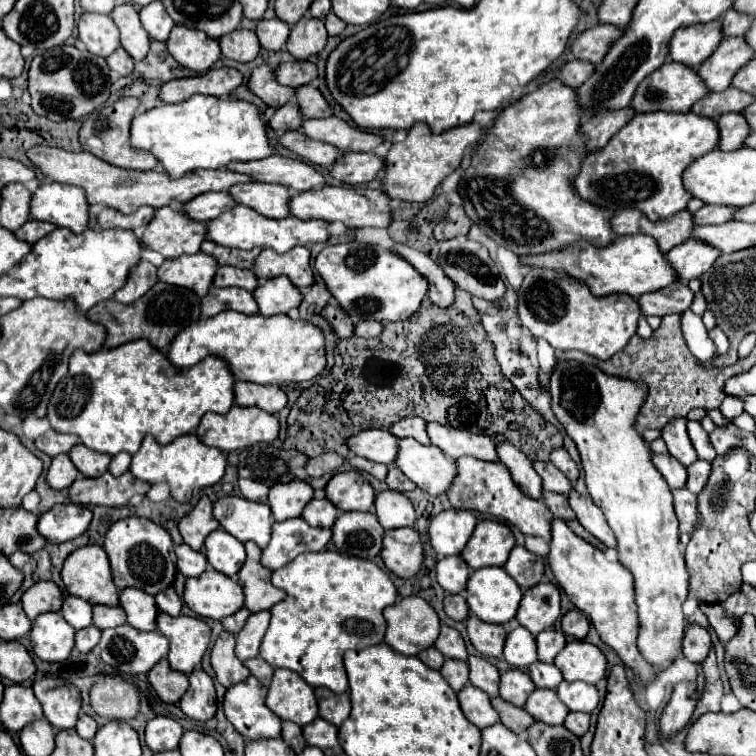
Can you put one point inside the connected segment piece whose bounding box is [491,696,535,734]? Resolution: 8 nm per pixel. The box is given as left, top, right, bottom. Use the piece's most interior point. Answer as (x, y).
(515, 718)

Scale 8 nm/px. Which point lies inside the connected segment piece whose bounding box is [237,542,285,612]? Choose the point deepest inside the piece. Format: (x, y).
(255, 579)

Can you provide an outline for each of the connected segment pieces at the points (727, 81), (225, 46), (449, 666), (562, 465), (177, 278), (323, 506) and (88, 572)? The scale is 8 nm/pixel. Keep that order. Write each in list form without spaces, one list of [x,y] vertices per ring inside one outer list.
[[[723,38],[717,46],[715,54],[711,54],[697,70],[697,74],[707,82],[711,92],[727,90],[731,86],[731,78],[735,72],[745,66],[755,54],[747,50],[747,42],[743,38]]]
[[[237,28],[235,32],[219,38],[219,44],[221,44],[223,56],[237,62],[251,62],[261,50],[255,32],[243,30],[243,28]]]
[[[445,660],[443,668],[439,672],[443,674],[443,678],[447,680],[447,684],[455,692],[463,690],[469,684],[469,666],[467,666],[467,662],[461,662],[461,660]]]
[[[559,448],[559,450],[555,450],[553,454],[551,454],[551,458],[549,458],[569,480],[571,480],[571,484],[575,484],[577,482],[577,478],[579,478],[579,470],[577,470],[577,464],[571,460],[571,456],[567,454],[567,450],[565,448]]]
[[[203,252],[191,256],[179,256],[175,260],[165,260],[157,268],[157,276],[165,284],[183,286],[193,290],[199,298],[203,298],[215,276],[215,260]]]
[[[313,498],[311,504],[307,504],[303,510],[303,518],[311,526],[319,526],[319,528],[331,528],[337,516],[339,516],[339,510],[325,498]]]
[[[83,546],[73,554],[69,554],[61,576],[65,582],[65,590],[73,596],[83,596],[91,604],[107,604],[107,606],[119,604],[119,592],[117,592],[117,586],[113,584],[109,558],[103,546]]]

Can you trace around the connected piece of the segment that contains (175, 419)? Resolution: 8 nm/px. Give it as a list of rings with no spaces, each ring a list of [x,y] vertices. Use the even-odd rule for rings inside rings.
[[[147,340],[95,354],[75,350],[67,376],[51,396],[47,420],[55,432],[77,434],[95,452],[113,456],[125,450],[135,454],[147,434],[165,446],[177,436],[193,432],[203,414],[225,414],[233,406],[233,384],[235,378],[221,358],[211,356],[197,366],[177,370]]]

